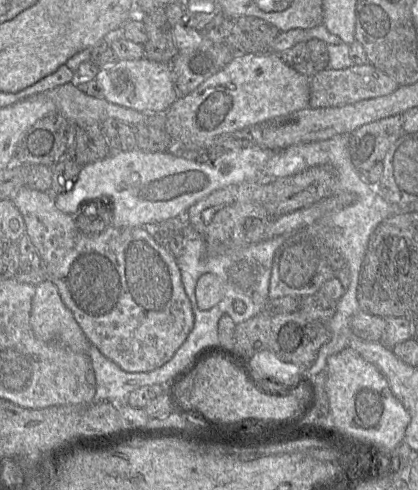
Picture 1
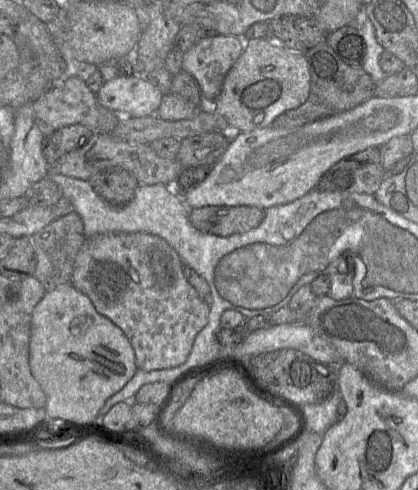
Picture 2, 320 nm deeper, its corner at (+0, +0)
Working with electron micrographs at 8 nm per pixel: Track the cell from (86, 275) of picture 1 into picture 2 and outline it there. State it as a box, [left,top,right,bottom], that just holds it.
[71,233,209,370]

